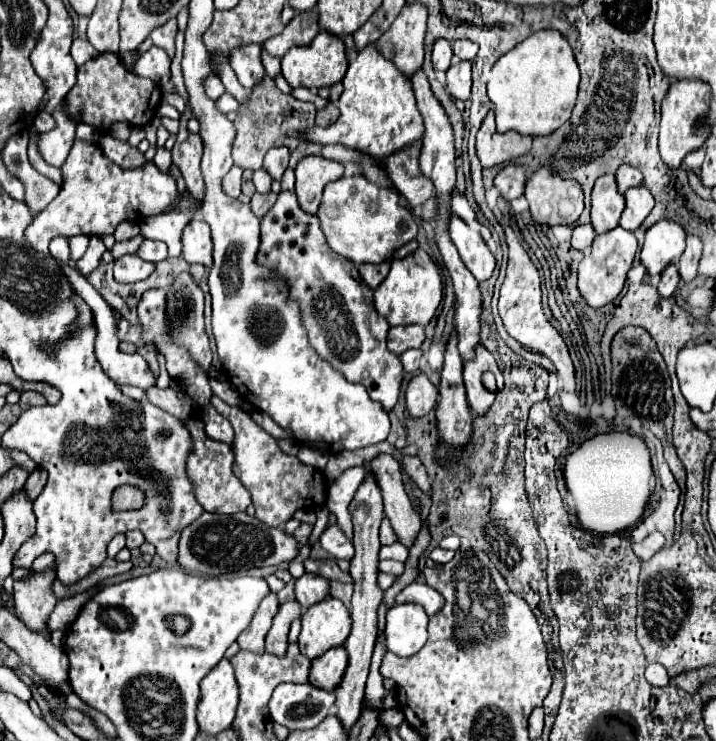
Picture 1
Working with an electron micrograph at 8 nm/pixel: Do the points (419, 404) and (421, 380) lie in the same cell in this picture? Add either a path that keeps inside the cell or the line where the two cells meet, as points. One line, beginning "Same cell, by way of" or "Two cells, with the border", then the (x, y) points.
Same cell, by way of (425, 392)

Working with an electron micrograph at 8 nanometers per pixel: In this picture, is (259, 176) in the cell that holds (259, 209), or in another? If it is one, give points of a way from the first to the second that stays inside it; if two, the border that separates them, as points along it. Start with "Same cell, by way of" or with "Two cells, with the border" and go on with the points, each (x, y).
Two cells, with the border (256, 192), (264, 194), (271, 192)

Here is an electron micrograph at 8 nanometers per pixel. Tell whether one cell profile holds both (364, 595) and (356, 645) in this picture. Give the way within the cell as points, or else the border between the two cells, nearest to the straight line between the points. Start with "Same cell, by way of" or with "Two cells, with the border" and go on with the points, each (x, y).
Same cell, by way of (360, 620)

